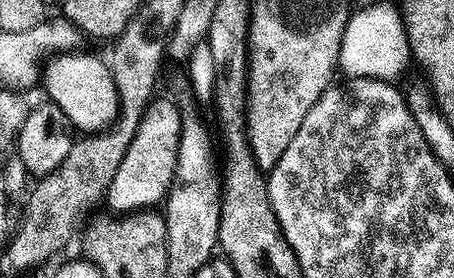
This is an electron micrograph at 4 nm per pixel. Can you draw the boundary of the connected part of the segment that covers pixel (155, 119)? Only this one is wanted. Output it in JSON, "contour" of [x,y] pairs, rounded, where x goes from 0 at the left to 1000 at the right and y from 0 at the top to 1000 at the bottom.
{"contour":[[[341,353],[324,378],[302,482],[293,511],[284,511],[284,540],[275,568],[267,568],[267,597],[258,597],[258,626],[249,626],[249,655],[231,694],[231,734],[247,748],[247,766],[286,770],[333,755],[361,730],[385,655],[394,496],[403,478],[405,442],[407,421],[377,360]]]}

